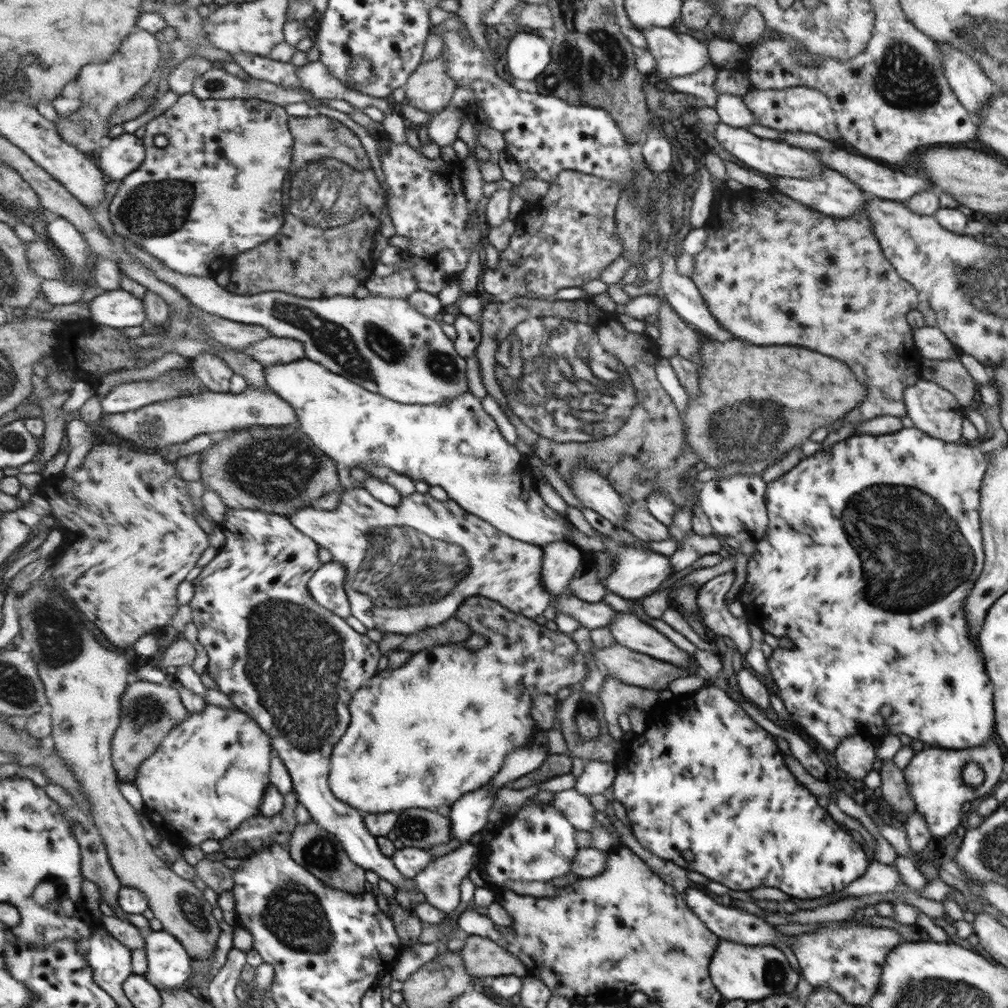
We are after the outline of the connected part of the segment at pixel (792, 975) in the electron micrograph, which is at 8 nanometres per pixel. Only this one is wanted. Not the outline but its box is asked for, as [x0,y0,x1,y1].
[709,939,798,1002]

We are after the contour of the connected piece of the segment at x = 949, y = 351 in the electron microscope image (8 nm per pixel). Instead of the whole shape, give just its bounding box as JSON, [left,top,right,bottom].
[914,326,959,360]

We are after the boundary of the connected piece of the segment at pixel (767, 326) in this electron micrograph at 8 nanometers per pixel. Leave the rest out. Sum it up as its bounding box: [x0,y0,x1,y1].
[689,187,922,423]

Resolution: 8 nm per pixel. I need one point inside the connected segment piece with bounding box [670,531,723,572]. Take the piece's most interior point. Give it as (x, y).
(693, 546)

